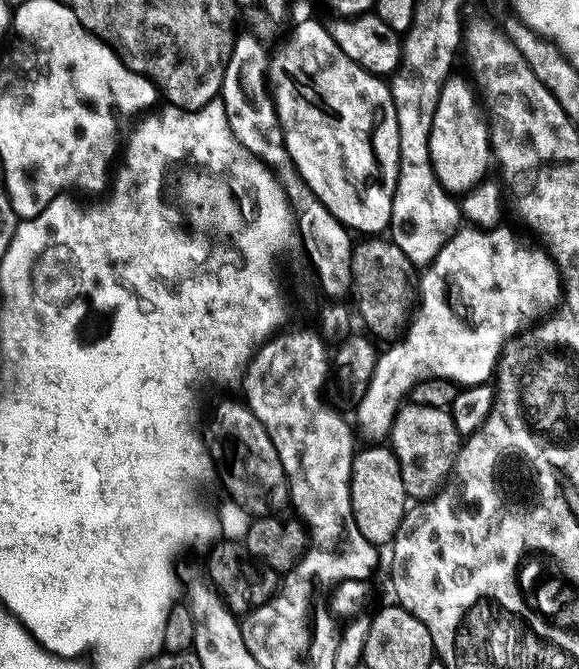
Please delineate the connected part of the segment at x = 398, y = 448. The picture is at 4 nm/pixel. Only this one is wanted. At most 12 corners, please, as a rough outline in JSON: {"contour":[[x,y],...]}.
{"contour":[[408,402],[390,447],[413,501],[449,479],[462,437],[449,409]]}

